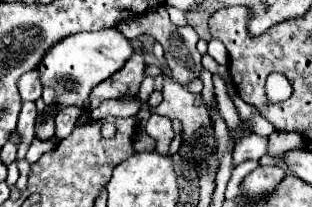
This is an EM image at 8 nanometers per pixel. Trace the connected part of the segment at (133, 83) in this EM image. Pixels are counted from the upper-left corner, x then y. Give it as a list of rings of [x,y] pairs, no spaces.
[[[136,49],[120,71],[116,71],[112,77],[108,77],[108,81],[102,81],[100,85],[96,85],[96,89],[92,89],[90,99],[86,101],[86,107],[94,109],[104,99],[118,99],[122,95],[136,95],[140,89],[140,83],[144,79],[144,67],[146,67],[144,51]]]

